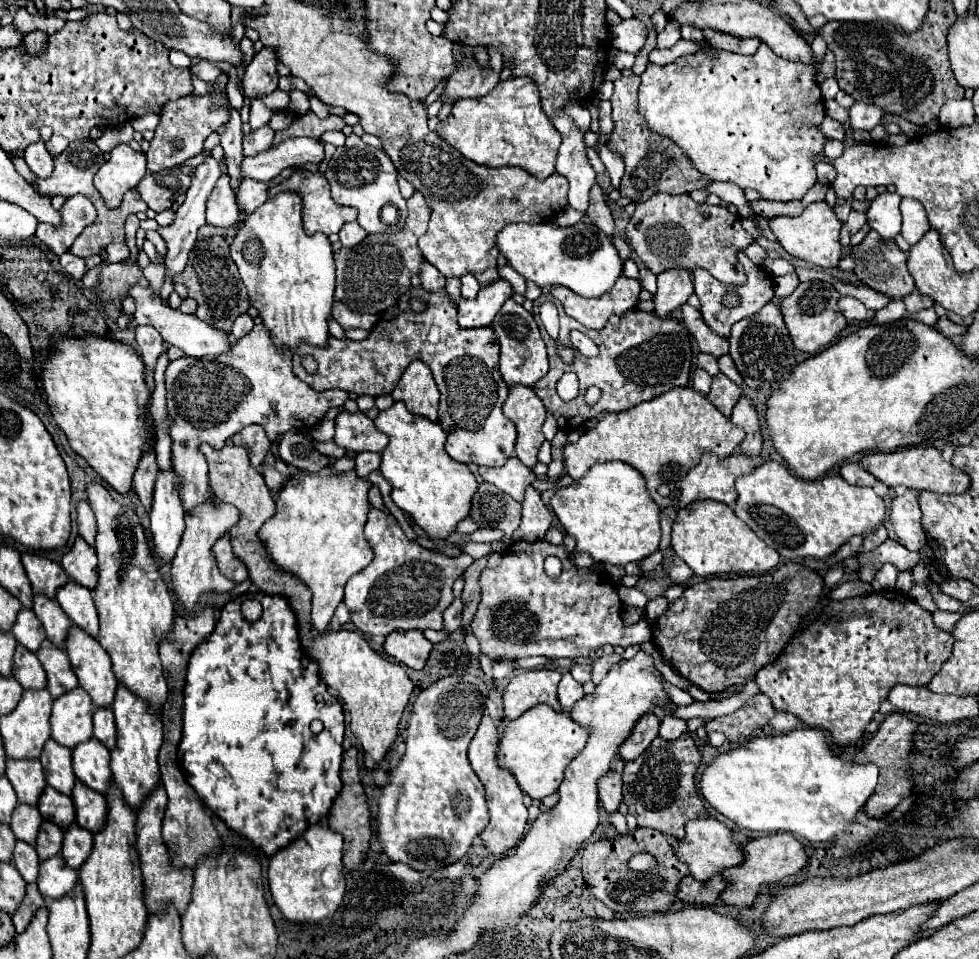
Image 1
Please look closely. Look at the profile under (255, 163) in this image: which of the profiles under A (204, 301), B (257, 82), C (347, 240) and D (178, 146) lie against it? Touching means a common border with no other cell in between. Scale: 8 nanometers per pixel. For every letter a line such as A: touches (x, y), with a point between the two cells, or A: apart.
A: apart
B: apart
C: apart
D: apart

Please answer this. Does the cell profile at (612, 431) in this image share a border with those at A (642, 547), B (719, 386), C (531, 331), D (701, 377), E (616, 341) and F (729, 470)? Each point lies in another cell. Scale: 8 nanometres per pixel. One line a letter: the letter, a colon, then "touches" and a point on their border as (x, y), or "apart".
A: touches (629, 465)
B: touches (717, 407)
C: apart
D: touches (699, 391)
E: touches (643, 401)
F: touches (700, 459)

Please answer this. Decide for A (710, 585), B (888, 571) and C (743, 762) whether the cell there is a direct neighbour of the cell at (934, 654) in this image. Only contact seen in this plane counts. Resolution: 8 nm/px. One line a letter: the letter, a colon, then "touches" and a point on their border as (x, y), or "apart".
A: touches (780, 653)
B: touches (883, 590)
C: touches (822, 730)

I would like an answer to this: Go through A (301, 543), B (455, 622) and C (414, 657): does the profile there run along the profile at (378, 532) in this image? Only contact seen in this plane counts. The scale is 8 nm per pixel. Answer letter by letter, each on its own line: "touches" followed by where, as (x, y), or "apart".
A: touches (369, 562)
B: touches (444, 611)
C: touches (405, 630)

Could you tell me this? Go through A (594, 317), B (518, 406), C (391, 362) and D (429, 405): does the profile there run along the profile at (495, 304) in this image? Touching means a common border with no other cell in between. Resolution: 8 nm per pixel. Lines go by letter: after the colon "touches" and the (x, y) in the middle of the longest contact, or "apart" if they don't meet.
A: apart
B: apart
C: touches (464, 327)
D: apart

